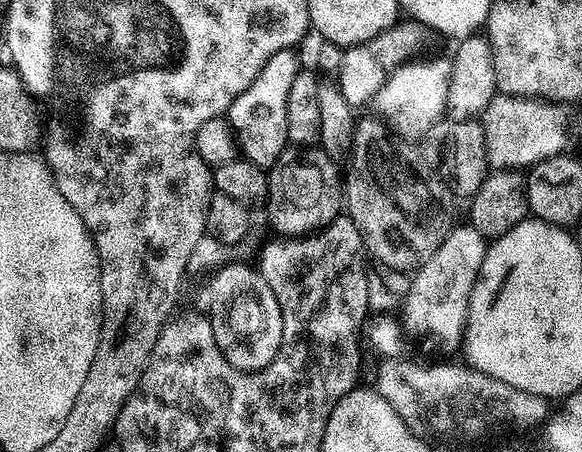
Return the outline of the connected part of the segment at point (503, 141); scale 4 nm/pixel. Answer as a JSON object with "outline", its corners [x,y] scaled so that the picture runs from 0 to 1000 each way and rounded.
{"outline":[[[854,206],[851,217],[825,252],[821,263],[832,294],[832,336],[845,376],[892,376],[912,372],[921,361],[950,350],[964,338],[969,323],[969,261],[962,254],[964,237],[933,221],[890,217],[875,208]]]}

